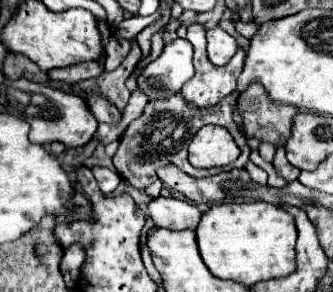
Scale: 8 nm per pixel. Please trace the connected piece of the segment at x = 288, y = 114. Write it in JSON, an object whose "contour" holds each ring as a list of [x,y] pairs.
{"contour":[[[260,84],[248,86],[238,98],[238,112],[242,118],[242,134],[268,142],[272,146],[286,146],[294,116],[300,112],[294,106],[272,104]]]}

